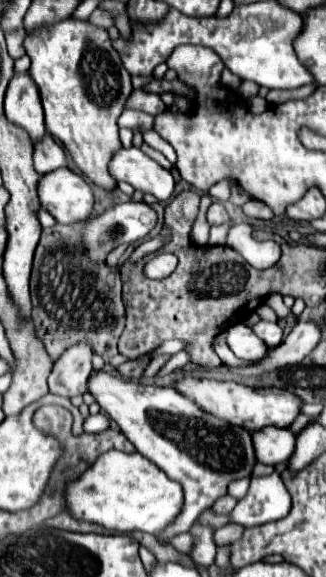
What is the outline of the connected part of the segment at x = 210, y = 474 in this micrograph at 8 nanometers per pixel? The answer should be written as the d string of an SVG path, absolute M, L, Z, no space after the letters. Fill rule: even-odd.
M94 370L88 378L88 392L120 426L134 448L158 468L166 470L166 474L170 474L170 478L180 482L184 488L182 514L178 514L174 526L168 526L162 534L158 534L160 544L168 544L174 536L188 532L200 512L226 494L226 486L232 480L252 476L256 464L252 434L246 428L232 426L202 412L192 400L184 398L174 388L146 386L118 374Z

